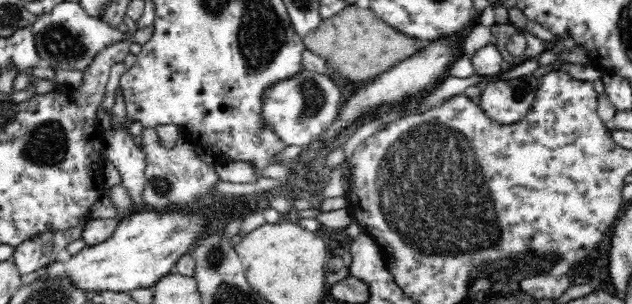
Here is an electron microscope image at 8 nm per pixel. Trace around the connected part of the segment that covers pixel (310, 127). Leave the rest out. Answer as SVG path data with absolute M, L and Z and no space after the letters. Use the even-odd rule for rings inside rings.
M305 68L295 76L269 85L262 94L261 117L286 146L308 146L337 118L343 103L344 88L329 75L311 72Z

